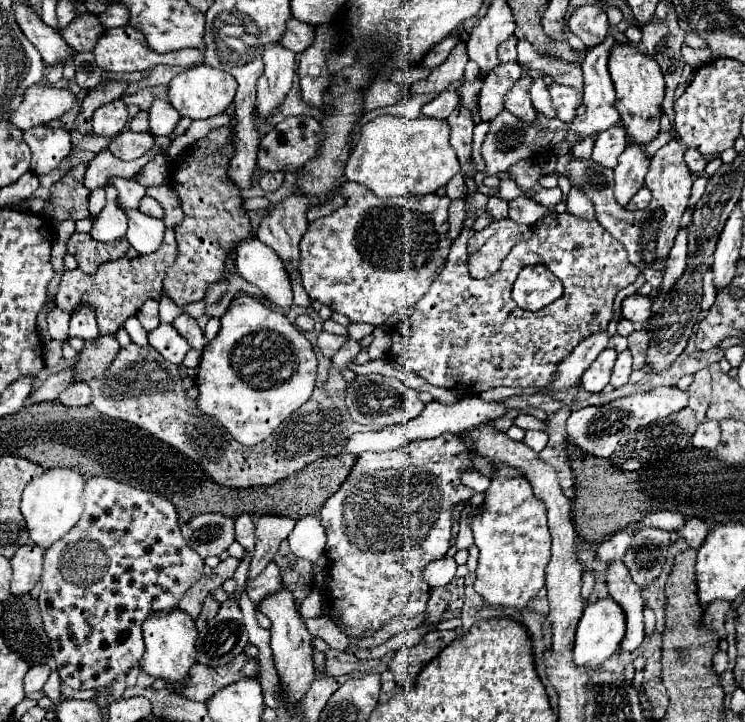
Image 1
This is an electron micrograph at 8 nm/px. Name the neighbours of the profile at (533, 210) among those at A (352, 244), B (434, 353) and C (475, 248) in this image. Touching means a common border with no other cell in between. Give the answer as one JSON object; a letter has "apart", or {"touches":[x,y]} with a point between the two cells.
{"A":"apart","B":{"touches":[546,215]},"C":{"touches":[519,223]}}

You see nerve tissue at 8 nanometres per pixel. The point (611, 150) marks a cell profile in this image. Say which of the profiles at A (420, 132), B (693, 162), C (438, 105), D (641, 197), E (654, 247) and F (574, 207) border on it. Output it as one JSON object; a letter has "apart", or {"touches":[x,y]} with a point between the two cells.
{"A":"apart","B":"apart","C":"apart","D":"apart","E":{"touches":[601,165]},"F":"apart"}

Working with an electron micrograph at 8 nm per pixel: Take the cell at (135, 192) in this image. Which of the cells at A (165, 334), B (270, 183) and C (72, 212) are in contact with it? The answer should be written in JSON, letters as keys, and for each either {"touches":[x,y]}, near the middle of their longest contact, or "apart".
{"A":"apart","B":"apart","C":"apart"}

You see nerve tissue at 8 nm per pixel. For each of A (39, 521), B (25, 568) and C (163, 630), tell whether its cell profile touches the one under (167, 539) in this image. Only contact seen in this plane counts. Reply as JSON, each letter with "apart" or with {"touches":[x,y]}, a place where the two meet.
{"A":{"touches":[78,518]},"B":{"touches":[41,565]},"C":{"touches":[142,632]}}

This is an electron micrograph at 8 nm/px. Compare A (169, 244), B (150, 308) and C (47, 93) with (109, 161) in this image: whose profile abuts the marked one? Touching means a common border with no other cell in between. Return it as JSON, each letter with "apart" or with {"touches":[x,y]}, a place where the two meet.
{"A":"apart","B":"apart","C":"apart"}

